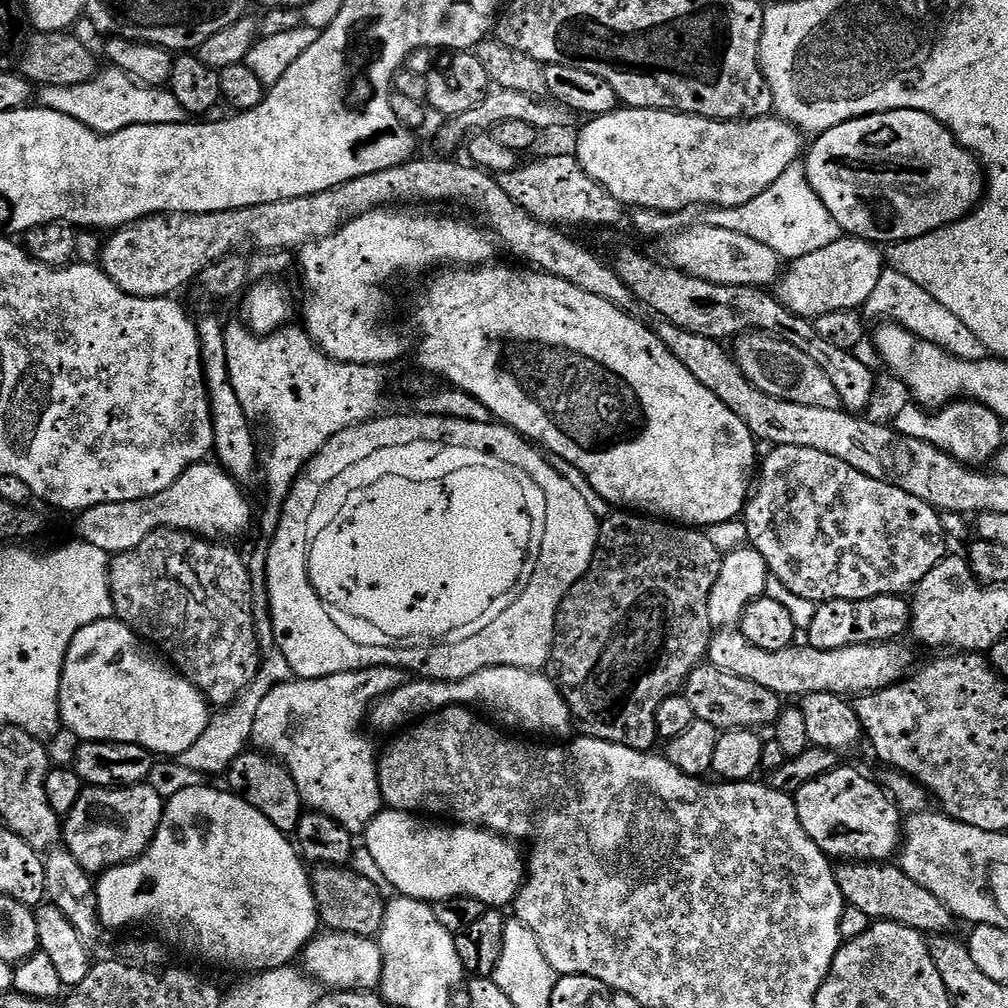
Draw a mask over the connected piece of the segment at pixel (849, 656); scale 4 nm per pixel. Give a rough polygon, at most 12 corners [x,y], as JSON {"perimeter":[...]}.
{"perimeter":[[711,637],[711,667],[781,698],[855,698],[897,683],[896,644],[758,650]]}

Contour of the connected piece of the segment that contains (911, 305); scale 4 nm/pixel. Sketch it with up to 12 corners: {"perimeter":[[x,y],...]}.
{"perimeter":[[891,268],[866,308],[960,360],[985,345],[916,282]]}

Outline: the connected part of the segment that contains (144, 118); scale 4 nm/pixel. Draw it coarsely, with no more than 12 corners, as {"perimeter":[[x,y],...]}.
{"perimeter":[[127,75],[40,88],[39,107],[97,134],[185,123],[171,91]]}

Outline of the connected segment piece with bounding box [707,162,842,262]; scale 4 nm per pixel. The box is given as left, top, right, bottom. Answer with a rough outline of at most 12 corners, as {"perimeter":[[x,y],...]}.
{"perimeter":[[800,162],[711,227],[754,238],[784,262],[842,236]]}

